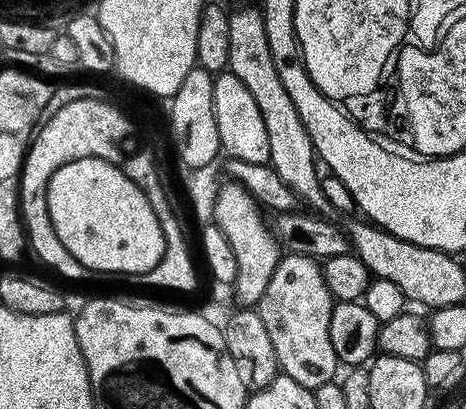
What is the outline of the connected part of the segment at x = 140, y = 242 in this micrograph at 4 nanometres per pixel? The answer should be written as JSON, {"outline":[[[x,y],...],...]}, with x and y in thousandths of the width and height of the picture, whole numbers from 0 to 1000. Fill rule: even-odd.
{"outline":[[[170,386],[116,421],[103,435],[103,516],[131,604],[144,611],[174,653],[225,660],[232,670],[305,675],[339,645],[352,623],[352,570],[322,489],[305,465],[266,428],[247,394],[227,386]]]}

